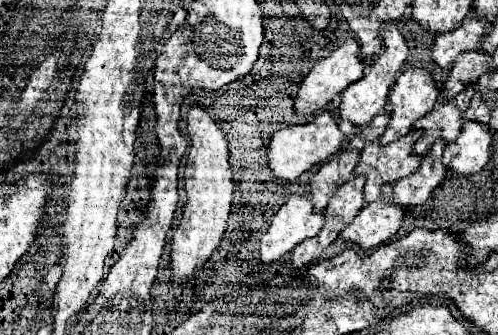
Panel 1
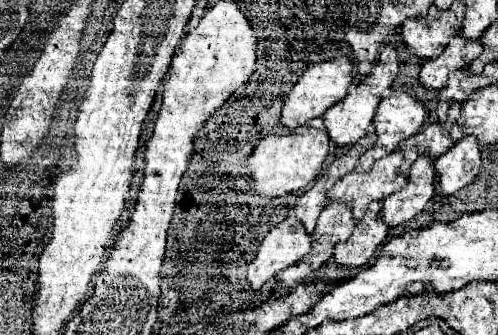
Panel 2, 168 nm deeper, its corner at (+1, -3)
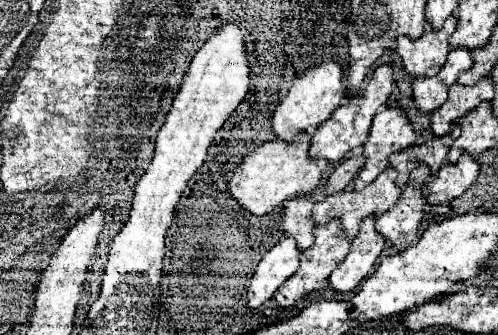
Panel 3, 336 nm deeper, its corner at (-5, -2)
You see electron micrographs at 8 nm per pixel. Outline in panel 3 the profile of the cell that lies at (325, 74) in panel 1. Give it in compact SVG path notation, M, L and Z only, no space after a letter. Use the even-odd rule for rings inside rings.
M322 62L318 66L308 68L304 74L298 76L298 82L288 92L288 98L280 102L272 116L272 130L278 138L292 142L298 132L304 132L308 128L320 126L324 120L330 118L330 114L342 104L344 98L344 70L338 62Z

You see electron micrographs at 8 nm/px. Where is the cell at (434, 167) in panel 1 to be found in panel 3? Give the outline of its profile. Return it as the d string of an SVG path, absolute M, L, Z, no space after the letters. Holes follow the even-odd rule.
M420 164L412 170L410 180L402 196L398 198L398 204L380 214L376 220L376 230L392 242L396 248L408 248L416 242L418 226L424 218L424 188L430 178L430 168L426 164Z

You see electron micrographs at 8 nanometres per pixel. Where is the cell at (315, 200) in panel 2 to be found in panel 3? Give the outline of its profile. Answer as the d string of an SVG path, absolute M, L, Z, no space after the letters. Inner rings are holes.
M298 196L298 198L290 200L284 208L282 230L284 230L284 234L294 236L302 250L312 246L312 230L316 226L312 222L312 206L314 206L314 202L308 196Z

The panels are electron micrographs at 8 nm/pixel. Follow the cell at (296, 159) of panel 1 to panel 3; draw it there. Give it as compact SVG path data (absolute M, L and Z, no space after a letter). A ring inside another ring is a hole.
M268 130L268 140L262 138L262 144L250 152L244 158L244 172L240 166L240 180L228 182L230 194L240 202L240 198L250 198L250 214L264 216L274 212L276 206L280 206L286 200L292 200L300 194L310 194L314 188L318 188L322 180L322 170L318 160L308 158L310 142L304 140L300 144L296 142L284 142L280 138L272 138L272 130Z

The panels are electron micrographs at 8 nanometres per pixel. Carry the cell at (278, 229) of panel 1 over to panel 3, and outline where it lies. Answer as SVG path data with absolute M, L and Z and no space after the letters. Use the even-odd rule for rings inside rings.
M284 236L262 256L254 274L250 274L246 290L246 300L252 310L271 299L274 296L272 290L276 292L276 288L298 270L300 254L302 250L296 246L296 240Z

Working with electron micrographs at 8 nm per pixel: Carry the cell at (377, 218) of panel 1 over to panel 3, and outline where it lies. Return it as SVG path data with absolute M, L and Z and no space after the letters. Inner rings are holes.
M376 216L366 218L360 224L360 232L352 240L348 256L330 274L328 282L330 282L330 288L334 288L336 292L352 292L360 284L360 280L370 274L378 256L382 254L386 240L374 228L374 222L376 222Z

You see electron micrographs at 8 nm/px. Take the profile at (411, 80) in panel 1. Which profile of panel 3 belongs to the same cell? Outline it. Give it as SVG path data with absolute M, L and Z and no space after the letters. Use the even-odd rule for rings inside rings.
M384 106L372 120L370 136L366 142L366 164L354 178L354 188L362 190L386 166L392 152L400 152L416 142L416 132L408 116L398 106Z

